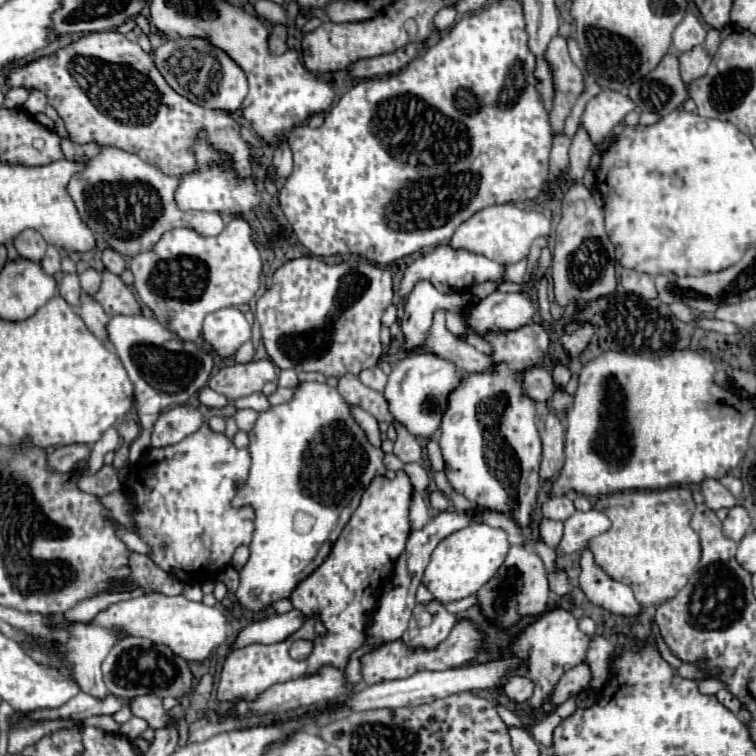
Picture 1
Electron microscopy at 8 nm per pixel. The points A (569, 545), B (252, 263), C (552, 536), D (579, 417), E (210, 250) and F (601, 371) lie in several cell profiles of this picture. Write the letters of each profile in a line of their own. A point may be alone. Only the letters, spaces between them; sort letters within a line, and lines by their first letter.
A
B E
C
D F

